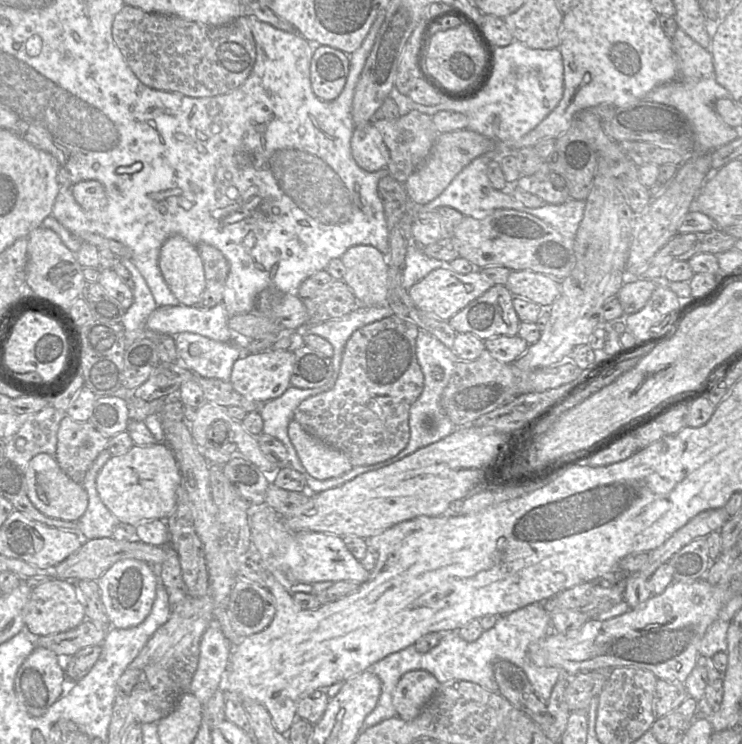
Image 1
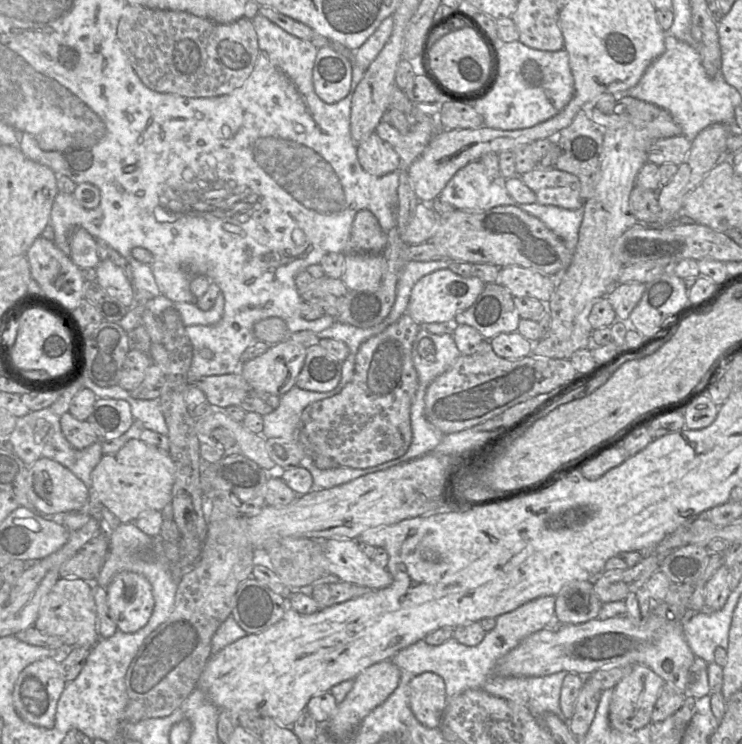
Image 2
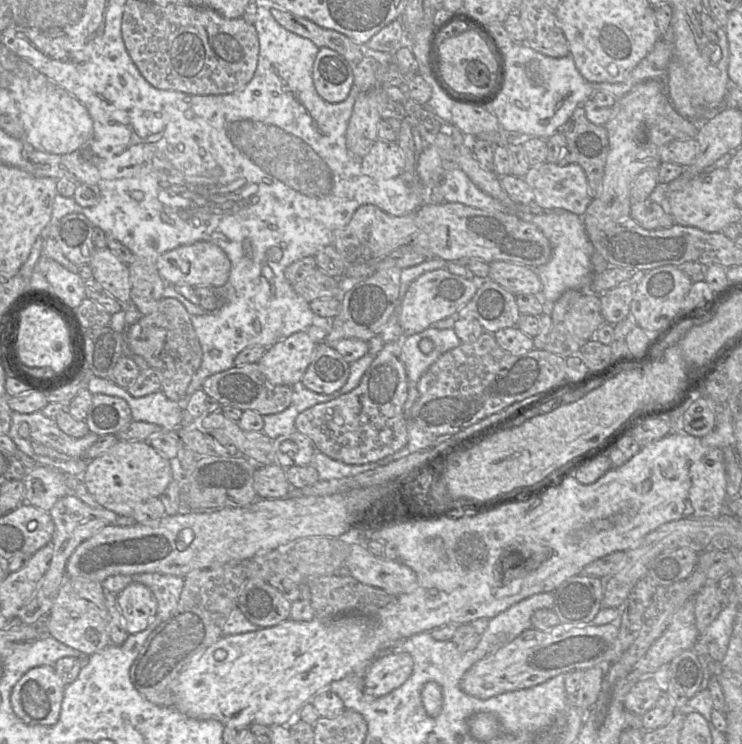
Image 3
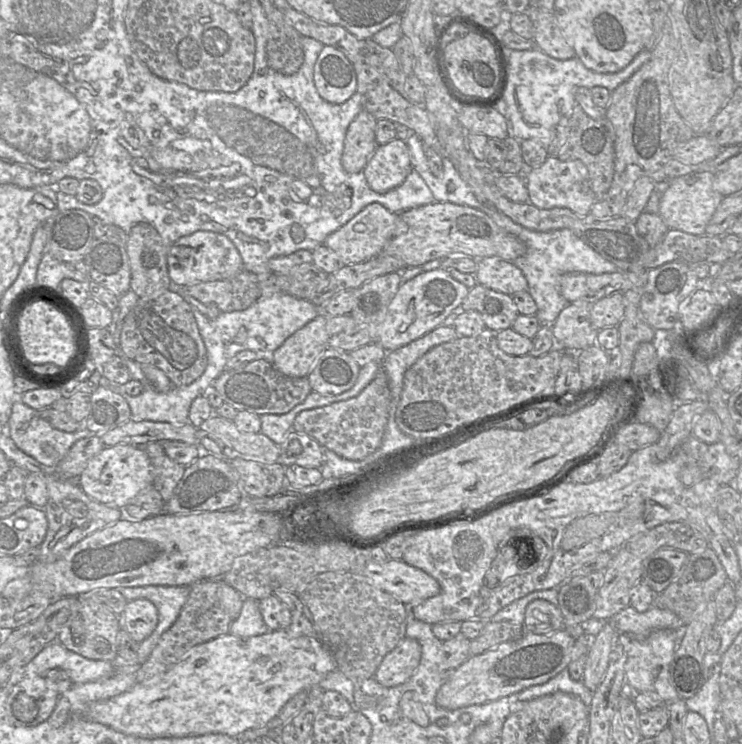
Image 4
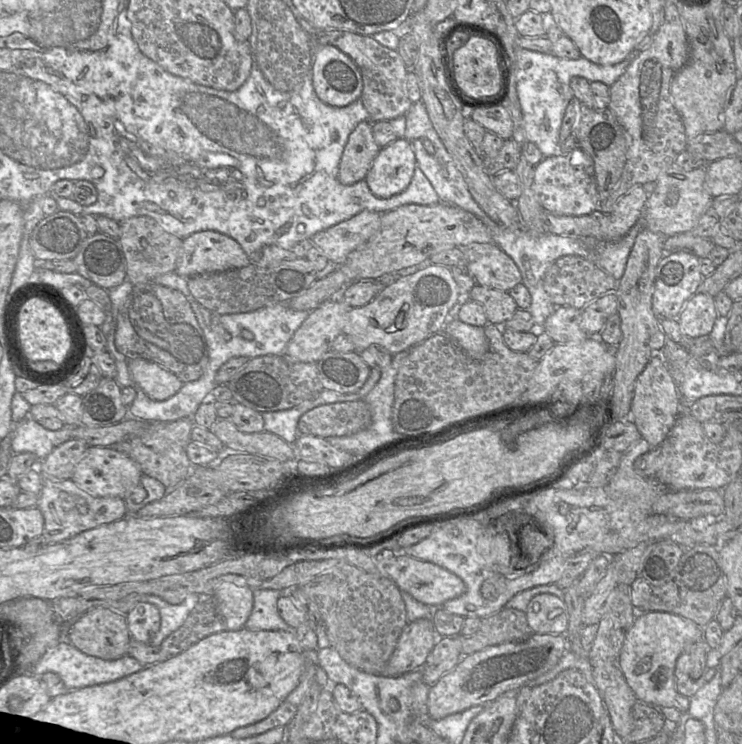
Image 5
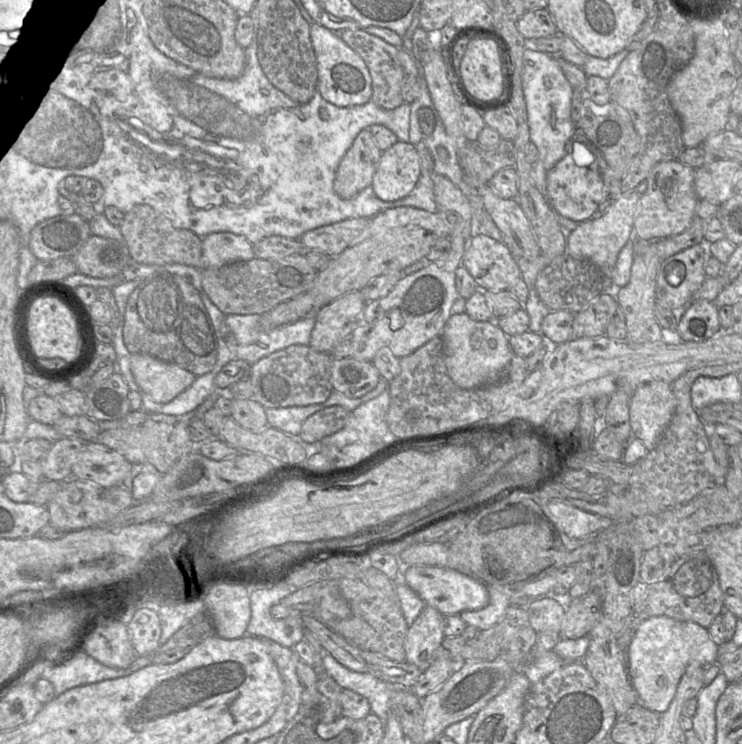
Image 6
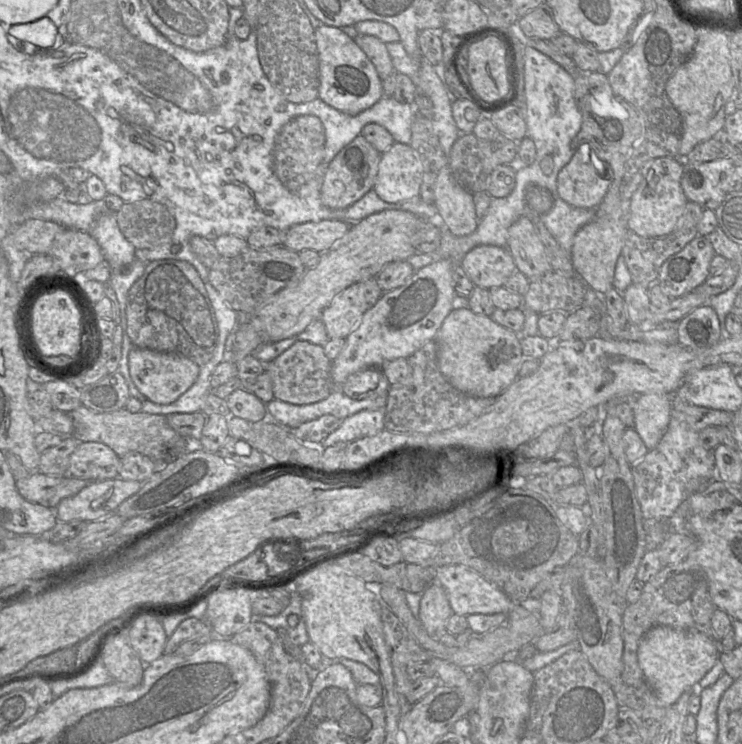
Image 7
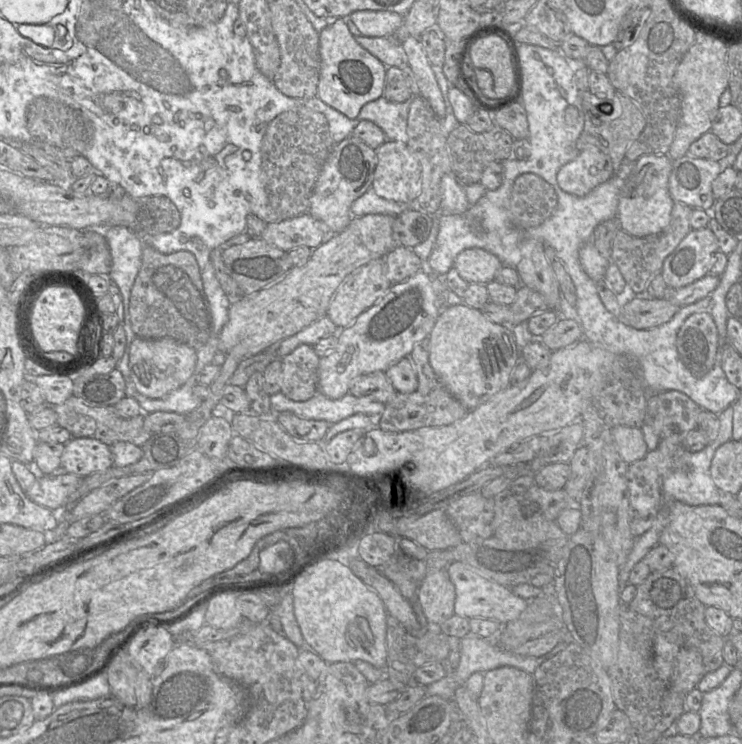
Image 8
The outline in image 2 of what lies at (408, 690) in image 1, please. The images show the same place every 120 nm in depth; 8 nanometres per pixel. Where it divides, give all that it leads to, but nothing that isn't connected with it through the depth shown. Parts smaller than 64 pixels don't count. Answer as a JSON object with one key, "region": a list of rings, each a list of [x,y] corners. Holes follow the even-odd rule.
{"region":[[[423,672],[410,680],[409,706],[422,725],[439,727],[446,705],[446,686],[440,675]]]}

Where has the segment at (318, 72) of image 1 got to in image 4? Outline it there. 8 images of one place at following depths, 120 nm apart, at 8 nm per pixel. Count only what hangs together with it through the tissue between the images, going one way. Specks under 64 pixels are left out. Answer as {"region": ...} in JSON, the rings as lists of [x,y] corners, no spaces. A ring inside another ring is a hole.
{"region":[[[325,45],[314,65],[314,84],[323,100],[341,104],[357,91],[357,76],[341,51]]]}

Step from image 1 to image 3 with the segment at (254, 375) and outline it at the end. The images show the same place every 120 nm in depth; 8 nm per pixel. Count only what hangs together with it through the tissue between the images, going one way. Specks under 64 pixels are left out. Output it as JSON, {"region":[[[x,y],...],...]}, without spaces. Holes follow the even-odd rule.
{"region":[[[306,331],[293,333],[266,349],[258,361],[260,370],[274,385],[301,385],[316,344]]]}

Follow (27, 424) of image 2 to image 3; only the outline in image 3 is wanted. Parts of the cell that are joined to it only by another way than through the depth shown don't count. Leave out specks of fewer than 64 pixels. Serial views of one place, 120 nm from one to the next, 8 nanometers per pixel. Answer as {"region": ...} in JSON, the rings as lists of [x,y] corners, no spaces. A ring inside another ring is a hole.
{"region":[[[16,411],[10,412],[11,426],[8,432],[8,436],[14,441],[18,449],[25,453],[28,457],[33,459],[38,465],[44,465],[57,469],[64,474],[71,474],[75,476],[82,476],[86,470],[87,463],[85,460],[85,451],[98,440],[98,435],[89,432],[82,438],[73,438],[65,434],[57,425],[54,419],[46,417],[42,411],[36,411],[33,413],[25,414]],[[23,422],[27,422],[29,425],[29,436],[21,437],[19,435],[19,427]],[[33,443],[40,443],[49,446],[60,453],[64,453],[69,456],[68,461],[61,461],[59,459],[52,459],[46,456],[37,454],[33,449]]]}

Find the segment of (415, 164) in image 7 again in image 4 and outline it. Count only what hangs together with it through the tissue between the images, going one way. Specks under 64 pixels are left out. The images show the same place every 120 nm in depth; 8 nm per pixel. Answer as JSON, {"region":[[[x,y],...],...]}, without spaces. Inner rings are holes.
{"region":[[[395,138],[377,146],[362,172],[368,186],[382,194],[401,185],[411,170],[406,142]]]}

